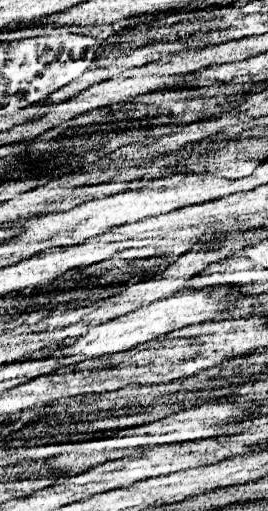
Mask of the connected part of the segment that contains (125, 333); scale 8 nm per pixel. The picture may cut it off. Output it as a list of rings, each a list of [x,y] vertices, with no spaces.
[[[218,288],[214,292],[178,292],[170,298],[164,300],[156,300],[144,308],[138,308],[134,312],[128,312],[126,316],[120,316],[116,320],[110,320],[106,324],[94,326],[90,328],[84,336],[68,342],[64,346],[64,366],[82,362],[86,358],[96,358],[96,356],[104,356],[104,354],[114,354],[114,352],[122,352],[128,348],[134,348],[136,344],[154,340],[158,336],[164,336],[176,328],[184,328],[190,324],[200,324],[200,322],[208,322],[214,320],[220,312],[224,312],[230,304],[230,296],[234,296],[234,290],[228,288]]]

